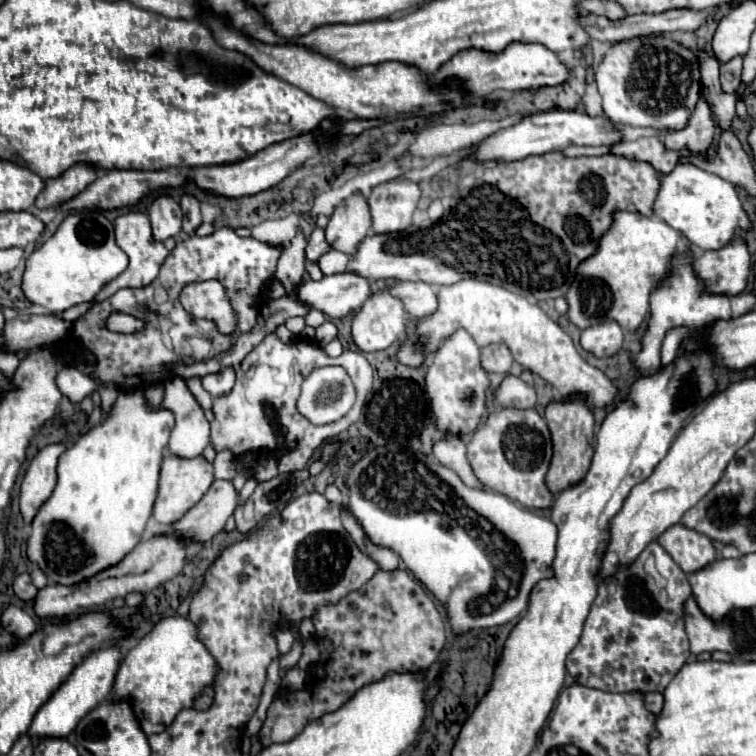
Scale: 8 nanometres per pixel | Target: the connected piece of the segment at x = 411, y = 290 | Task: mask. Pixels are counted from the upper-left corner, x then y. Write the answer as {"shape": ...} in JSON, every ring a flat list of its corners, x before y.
{"shape":[[392,282,384,286,392,296,396,296,402,304,404,310,414,316,422,318,436,308,436,292,434,286,424,284,424,282]]}

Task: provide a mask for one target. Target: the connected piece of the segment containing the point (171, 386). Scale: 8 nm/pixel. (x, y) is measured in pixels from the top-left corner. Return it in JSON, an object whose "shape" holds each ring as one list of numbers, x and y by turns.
{"shape":[[172,376,166,380,166,394,160,408,170,410,176,418,168,442,168,452,184,460,200,456,210,442,210,426,202,408,188,392,184,378]]}

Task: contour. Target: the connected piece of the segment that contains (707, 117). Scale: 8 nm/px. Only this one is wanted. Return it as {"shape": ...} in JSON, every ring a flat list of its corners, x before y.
{"shape":[[700,98,694,108,694,116,690,118,690,124,682,132,668,132,660,136,660,140,668,150,688,150,696,156,706,158,716,128,718,124,714,118,712,104,708,104,706,98]]}

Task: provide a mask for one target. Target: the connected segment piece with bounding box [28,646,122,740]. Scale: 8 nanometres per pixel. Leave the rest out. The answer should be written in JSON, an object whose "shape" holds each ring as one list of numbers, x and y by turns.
{"shape":[[110,646,110,648,90,654,78,668,74,668,74,672,68,676,68,680,38,710,38,714,34,716,32,726,28,730,28,736,40,738,40,740,42,738,66,738,92,708,96,708,100,702,108,700,120,660,122,660,122,656,120,656,118,646]]}

